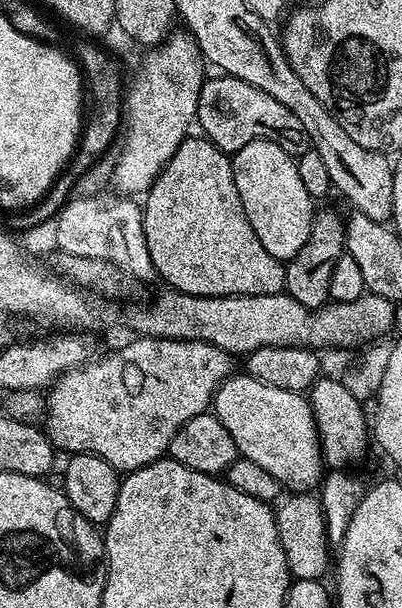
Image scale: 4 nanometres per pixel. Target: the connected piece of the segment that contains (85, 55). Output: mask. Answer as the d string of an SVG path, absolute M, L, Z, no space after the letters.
M82 40L78 46L78 54L76 53L76 61L80 67L80 73L84 79L85 89L88 91L88 117L85 119L84 125L80 131L80 137L77 147L74 152L73 158L70 159L65 170L58 175L58 178L50 185L50 190L39 202L34 203L25 211L26 222L30 226L38 226L41 222L49 223L51 219L57 215L58 211L70 201L72 195L75 193L74 185L89 172L94 166L94 161L109 148L110 145L115 142L120 134L120 127L124 122L124 82L122 86L122 66L105 50L102 46L97 46L97 41L94 40Z

